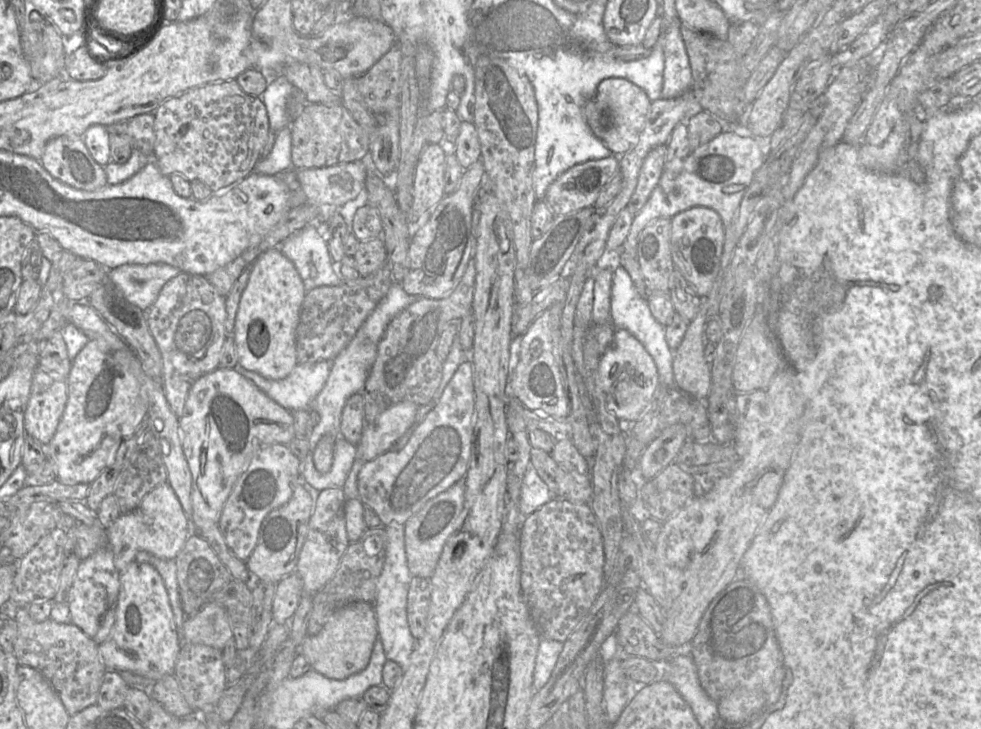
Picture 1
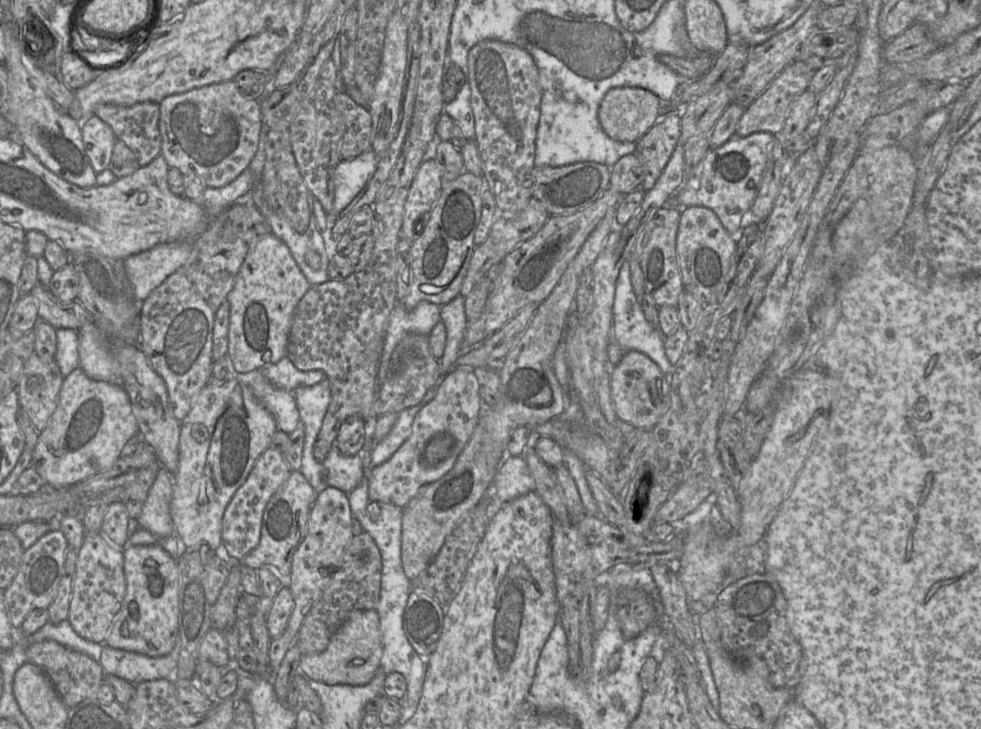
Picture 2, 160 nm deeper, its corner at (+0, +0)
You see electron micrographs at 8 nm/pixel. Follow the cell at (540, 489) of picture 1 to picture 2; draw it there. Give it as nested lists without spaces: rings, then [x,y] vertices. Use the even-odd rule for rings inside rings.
[[[507,455],[501,462],[486,497],[496,498],[502,505],[535,491],[535,480],[523,456]]]

